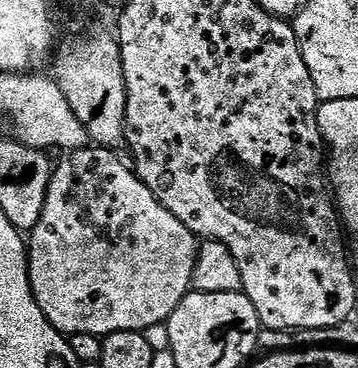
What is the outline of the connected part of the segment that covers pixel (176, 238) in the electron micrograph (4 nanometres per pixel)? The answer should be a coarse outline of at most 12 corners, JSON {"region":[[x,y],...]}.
{"region":[[113,150],[71,151],[28,235],[69,337],[149,332],[199,240]]}

